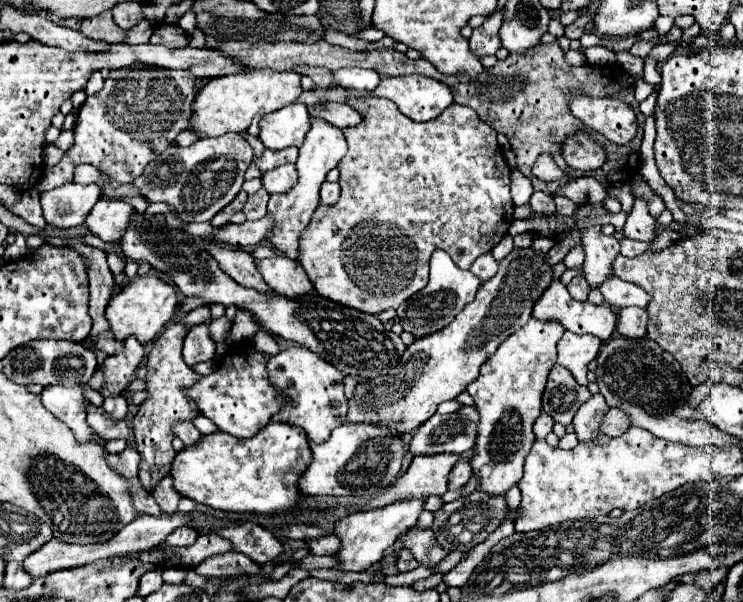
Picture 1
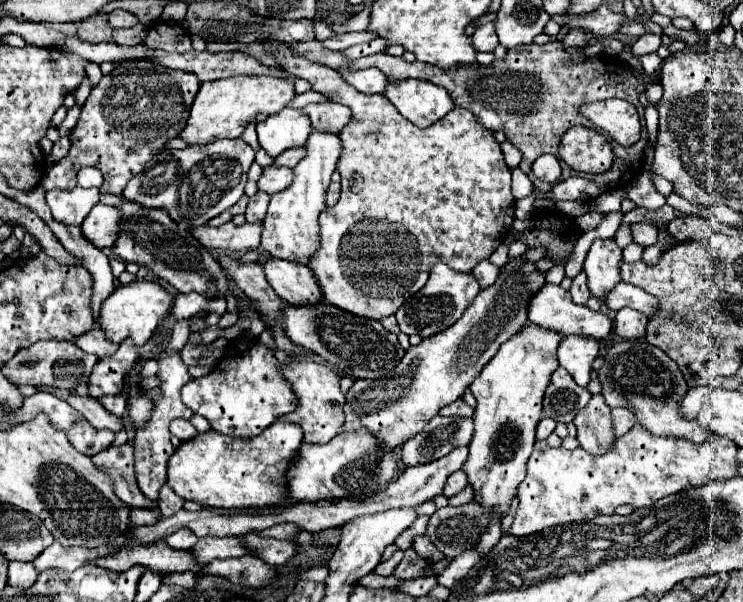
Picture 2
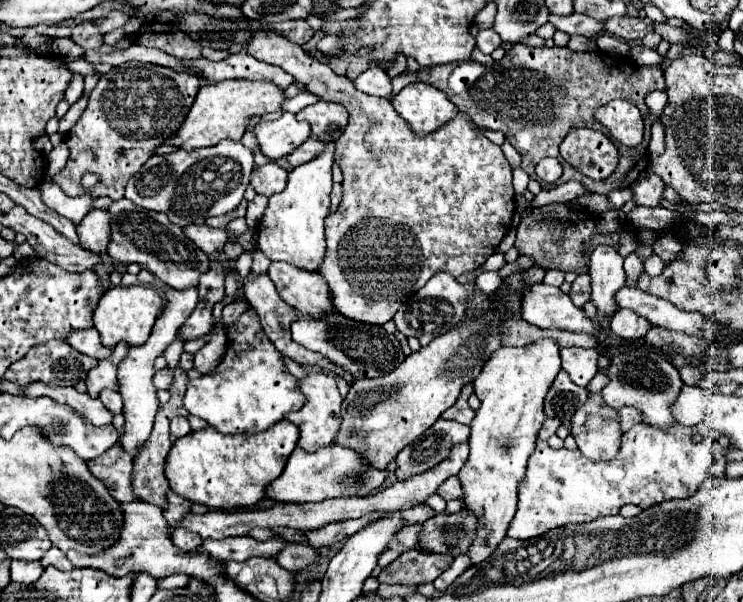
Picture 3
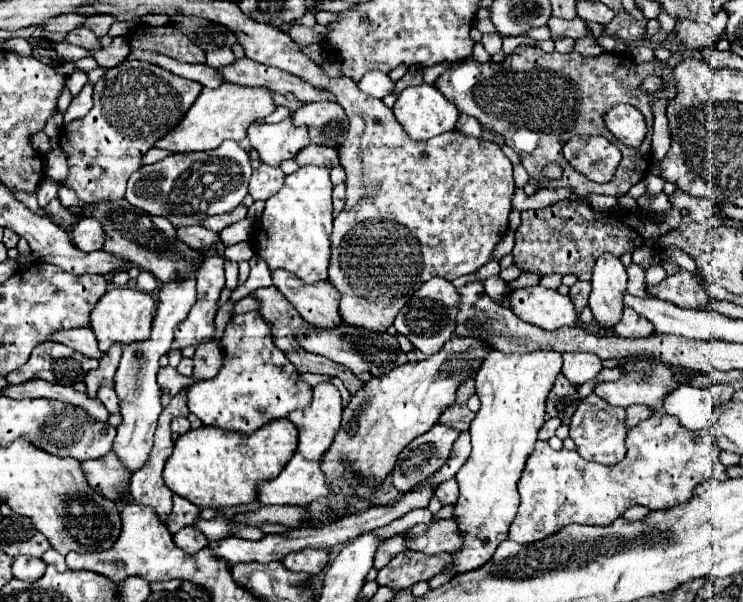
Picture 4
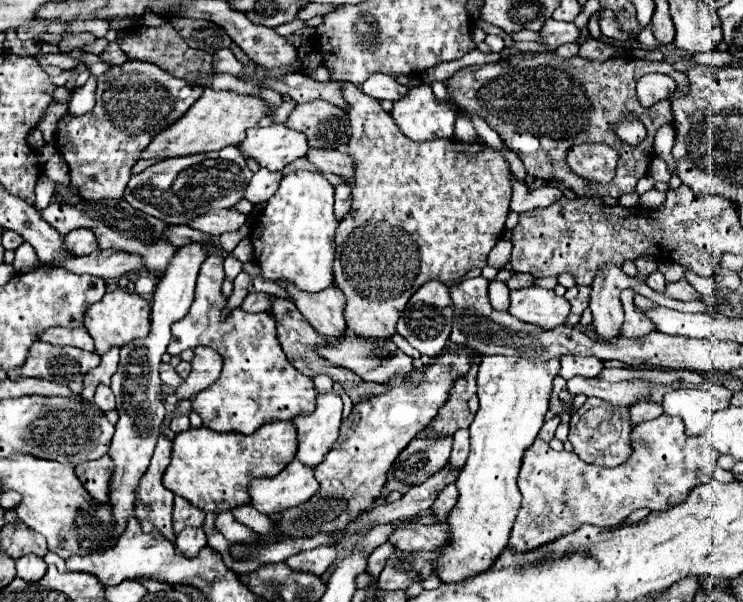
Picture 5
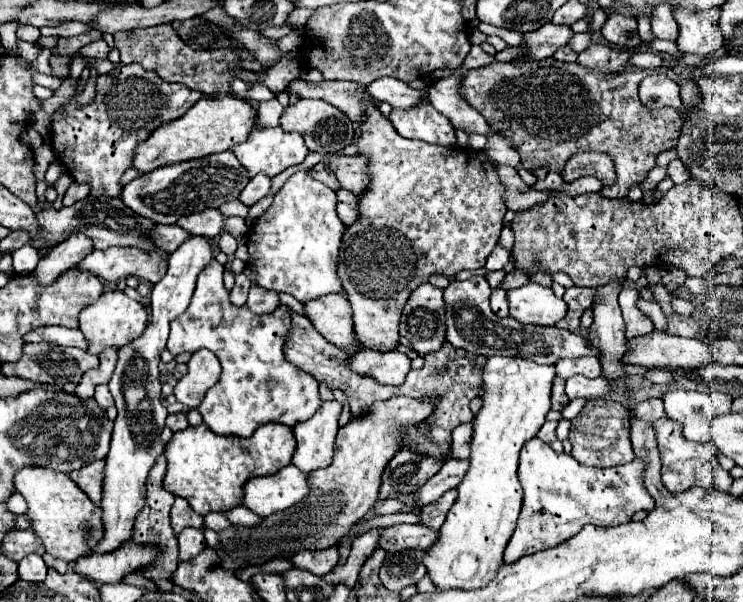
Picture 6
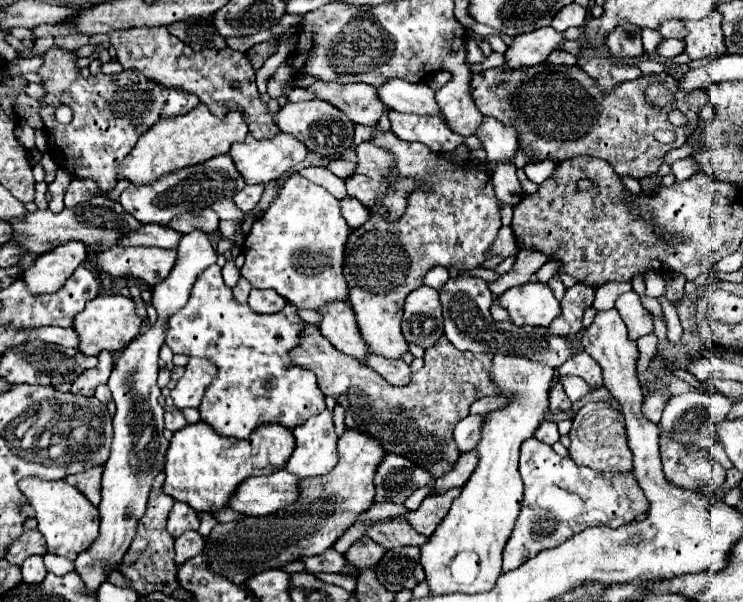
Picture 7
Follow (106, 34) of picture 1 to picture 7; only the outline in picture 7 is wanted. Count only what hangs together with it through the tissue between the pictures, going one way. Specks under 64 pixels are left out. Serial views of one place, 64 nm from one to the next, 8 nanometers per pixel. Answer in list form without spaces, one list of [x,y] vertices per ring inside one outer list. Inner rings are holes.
[[[72,34],[72,36],[58,36],[56,38],[56,46],[66,50],[66,52],[76,52],[80,46],[90,42],[90,34]]]

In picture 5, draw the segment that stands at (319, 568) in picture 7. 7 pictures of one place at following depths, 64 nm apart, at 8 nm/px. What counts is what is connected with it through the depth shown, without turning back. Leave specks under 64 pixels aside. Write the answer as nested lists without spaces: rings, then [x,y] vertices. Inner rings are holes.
[[[320,546],[320,548],[290,556],[286,560],[286,564],[296,572],[310,572],[310,574],[322,576],[332,566],[334,560],[336,560],[334,546]]]

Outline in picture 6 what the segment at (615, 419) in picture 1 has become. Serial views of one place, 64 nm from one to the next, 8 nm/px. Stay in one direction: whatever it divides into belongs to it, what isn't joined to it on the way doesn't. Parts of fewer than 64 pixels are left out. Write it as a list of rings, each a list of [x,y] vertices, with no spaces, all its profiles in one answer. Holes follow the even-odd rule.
[[[650,398],[650,400],[644,400],[640,404],[636,404],[632,408],[632,414],[644,422],[654,422],[658,418],[664,416],[664,406],[662,406],[662,400],[658,398]]]

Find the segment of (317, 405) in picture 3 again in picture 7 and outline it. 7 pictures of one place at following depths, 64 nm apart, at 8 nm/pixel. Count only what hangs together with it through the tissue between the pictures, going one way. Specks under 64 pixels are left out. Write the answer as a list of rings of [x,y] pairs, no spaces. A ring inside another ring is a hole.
[[[332,410],[312,416],[306,424],[294,428],[296,450],[284,468],[290,468],[300,478],[320,476],[336,466],[336,430]]]

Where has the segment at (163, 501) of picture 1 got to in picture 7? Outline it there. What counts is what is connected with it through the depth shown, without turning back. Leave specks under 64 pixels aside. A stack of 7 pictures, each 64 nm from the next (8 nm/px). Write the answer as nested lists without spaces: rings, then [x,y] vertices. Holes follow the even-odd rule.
[[[174,502],[174,508],[170,510],[170,516],[168,516],[168,532],[174,538],[178,538],[188,530],[198,530],[198,526],[200,526],[198,514],[188,504]]]

